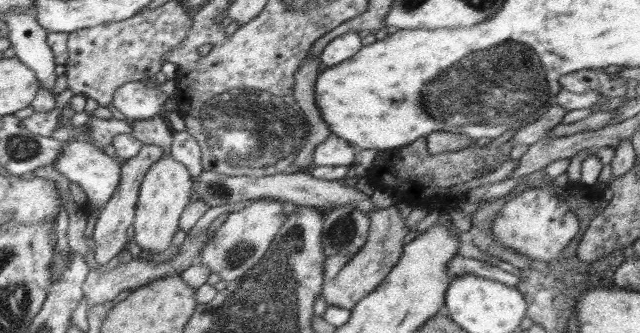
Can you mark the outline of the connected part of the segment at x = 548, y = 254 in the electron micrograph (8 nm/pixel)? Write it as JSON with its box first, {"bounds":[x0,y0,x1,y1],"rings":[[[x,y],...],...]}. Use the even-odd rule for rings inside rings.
{"bounds":[492,174,580,263],"rings":[[[560,174],[548,187],[528,187],[508,200],[498,217],[492,223],[492,238],[504,248],[518,252],[526,258],[552,263],[562,254],[562,250],[572,242],[580,230],[580,219],[568,207],[564,199],[558,197],[558,188],[566,188],[570,182],[568,175]]]}

